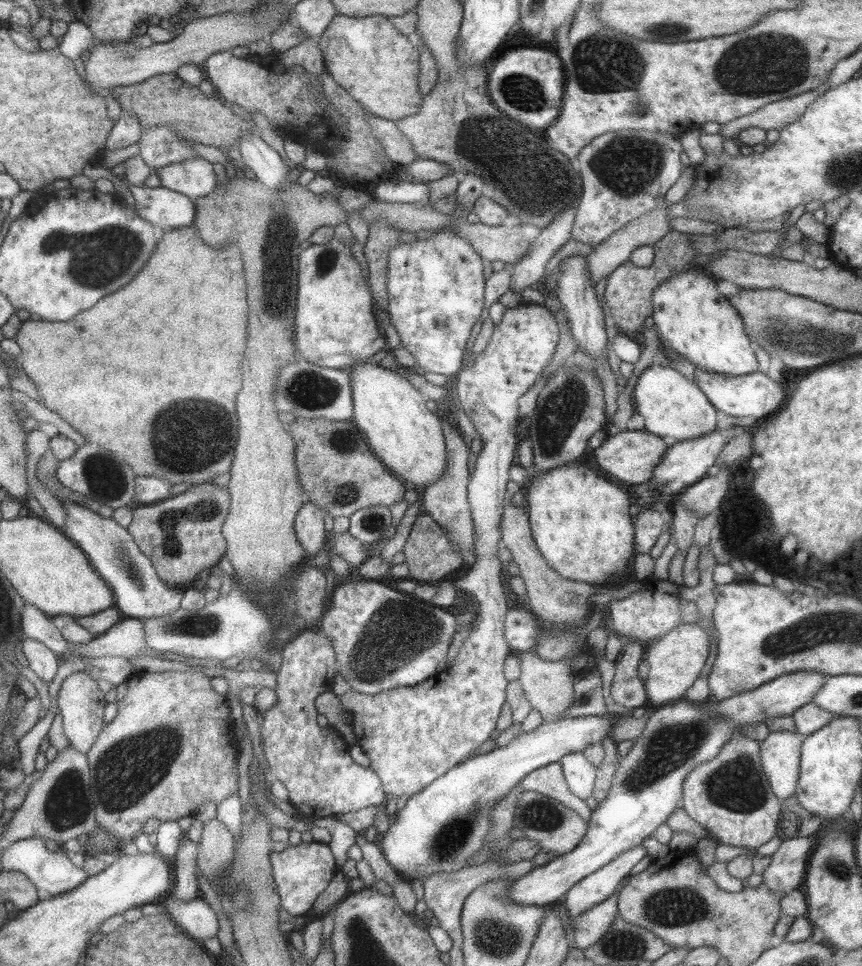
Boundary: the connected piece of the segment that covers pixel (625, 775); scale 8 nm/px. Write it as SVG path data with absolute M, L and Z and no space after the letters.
M798 671L776 677L756 690L743 692L720 701L708 700L695 703L683 698L670 704L656 706L653 716L649 718L642 734L633 741L631 751L621 757L608 796L591 811L588 830L578 846L572 852L554 857L543 867L537 866L532 872L516 878L509 886L507 895L514 902L525 905L551 906L560 902L574 884L596 872L605 864L612 862L616 856L642 844L645 838L653 836L654 830L666 822L667 818L677 810L676 804L683 798L682 786L684 786L687 774L705 760L716 757L726 741L741 734L741 730L736 727L736 724L763 724L769 718L782 715L791 716L796 709L813 700L813 696L816 696L816 693L822 688L826 677L828 677L827 674L818 671Z

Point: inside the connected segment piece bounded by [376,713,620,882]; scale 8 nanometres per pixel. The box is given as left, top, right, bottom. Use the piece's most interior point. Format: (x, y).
(440, 827)

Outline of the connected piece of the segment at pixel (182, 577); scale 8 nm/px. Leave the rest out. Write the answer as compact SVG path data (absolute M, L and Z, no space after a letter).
M212 482L194 485L174 498L169 497L133 510L133 520L127 530L140 551L152 562L157 575L173 589L184 591L194 587L194 580L200 571L216 566L226 556L227 542L223 536L223 526L230 512L230 502L230 491L227 487L217 487Z

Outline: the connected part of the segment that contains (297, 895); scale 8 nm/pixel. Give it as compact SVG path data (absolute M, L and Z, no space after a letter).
M303 842L296 847L288 845L281 852L269 854L270 864L272 865L272 879L277 886L278 894L281 898L281 906L292 915L306 916L312 912L313 904L316 899L326 890L329 882L339 869L341 860L338 859L331 848L326 843Z

